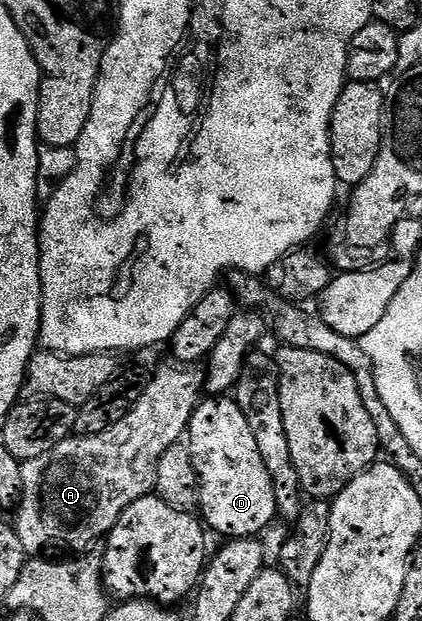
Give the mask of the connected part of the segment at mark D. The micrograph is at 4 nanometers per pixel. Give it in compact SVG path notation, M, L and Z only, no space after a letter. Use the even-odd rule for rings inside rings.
M210 397L203 400L200 405L197 406L195 412L192 413L191 423L188 427L186 434L189 446L189 453L192 457L192 462L195 465L195 471L199 476L200 481L200 504L198 506L199 512L202 511L201 518L207 525L209 530L214 529L216 532L224 535L226 539L233 540L245 540L252 539L259 536L272 521L277 518L277 500L274 499L273 483L270 479L269 472L266 470L266 465L262 461L262 455L259 454L258 443L255 442L254 433L250 430L250 423L246 421L245 415L242 413L242 409L238 407L236 401L230 397Z

